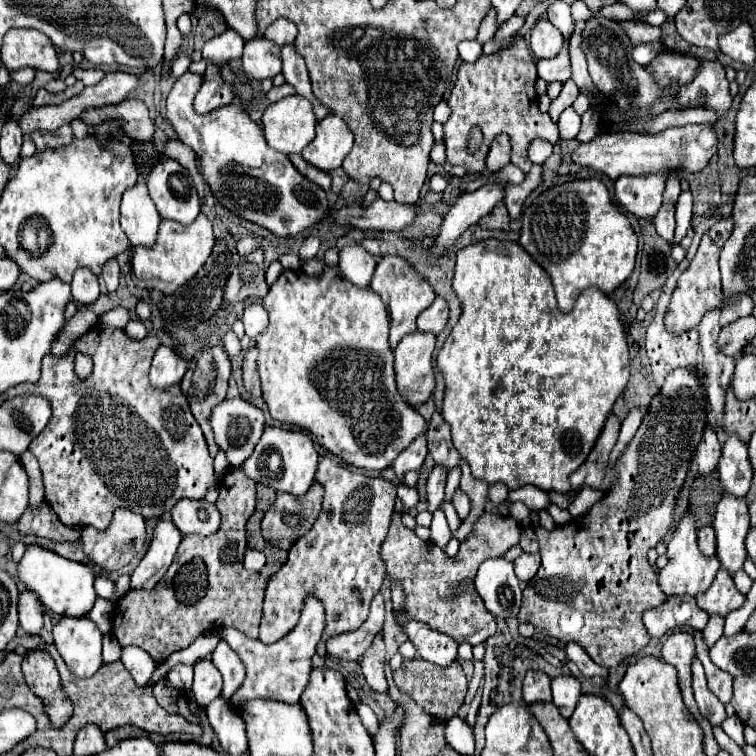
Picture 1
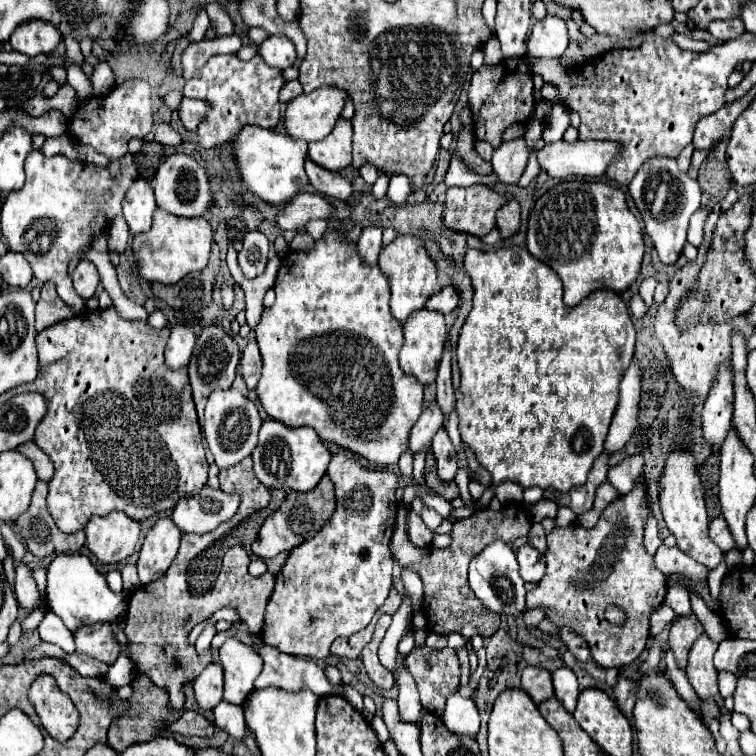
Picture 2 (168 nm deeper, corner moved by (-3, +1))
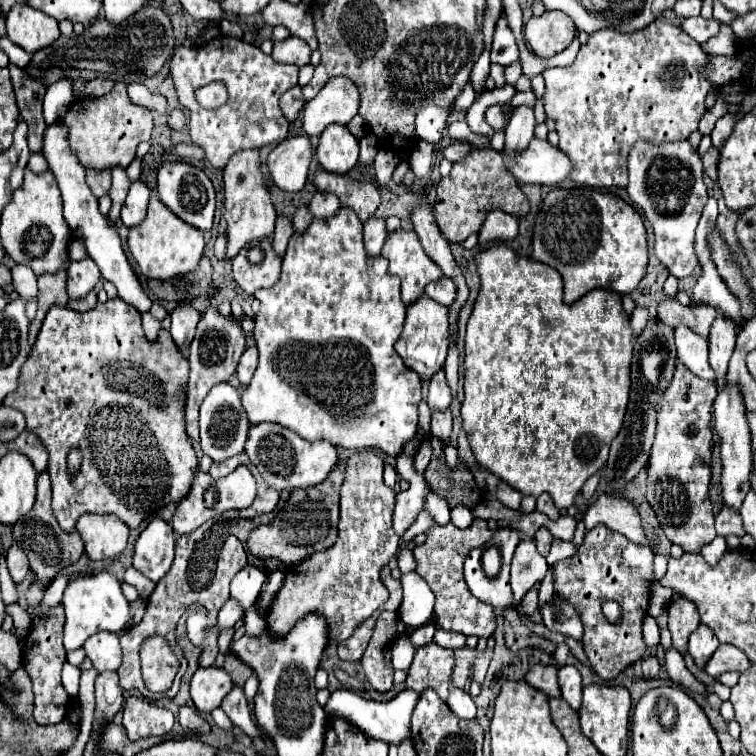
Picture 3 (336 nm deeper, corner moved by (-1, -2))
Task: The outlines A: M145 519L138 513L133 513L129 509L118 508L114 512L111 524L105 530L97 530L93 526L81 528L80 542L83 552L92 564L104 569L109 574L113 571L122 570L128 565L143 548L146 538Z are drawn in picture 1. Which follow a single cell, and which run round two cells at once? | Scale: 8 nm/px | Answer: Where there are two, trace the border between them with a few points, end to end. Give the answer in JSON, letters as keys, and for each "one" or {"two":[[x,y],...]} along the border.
{"A":"one"}

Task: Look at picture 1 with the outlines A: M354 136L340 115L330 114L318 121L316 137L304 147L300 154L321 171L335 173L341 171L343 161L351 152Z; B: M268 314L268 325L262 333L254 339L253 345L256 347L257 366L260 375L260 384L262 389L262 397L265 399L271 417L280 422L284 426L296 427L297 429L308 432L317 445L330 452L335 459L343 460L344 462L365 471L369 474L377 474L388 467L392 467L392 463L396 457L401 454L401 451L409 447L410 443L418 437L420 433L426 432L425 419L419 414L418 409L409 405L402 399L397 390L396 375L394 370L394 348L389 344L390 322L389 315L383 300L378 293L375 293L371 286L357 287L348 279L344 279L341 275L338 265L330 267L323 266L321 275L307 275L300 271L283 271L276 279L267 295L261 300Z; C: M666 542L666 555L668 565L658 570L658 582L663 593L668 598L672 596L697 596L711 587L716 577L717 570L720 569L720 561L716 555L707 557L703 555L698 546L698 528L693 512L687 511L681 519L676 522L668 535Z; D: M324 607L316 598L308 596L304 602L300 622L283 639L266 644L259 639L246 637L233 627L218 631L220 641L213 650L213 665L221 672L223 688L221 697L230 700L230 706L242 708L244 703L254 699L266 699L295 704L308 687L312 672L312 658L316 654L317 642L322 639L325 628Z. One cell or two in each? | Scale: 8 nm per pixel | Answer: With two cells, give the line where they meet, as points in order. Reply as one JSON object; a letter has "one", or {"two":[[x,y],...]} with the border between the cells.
{"A":"one","B":"one","C":"one","D":{"two":[[220,640],[224,640],[240,657],[246,670],[243,681],[231,699]]}}

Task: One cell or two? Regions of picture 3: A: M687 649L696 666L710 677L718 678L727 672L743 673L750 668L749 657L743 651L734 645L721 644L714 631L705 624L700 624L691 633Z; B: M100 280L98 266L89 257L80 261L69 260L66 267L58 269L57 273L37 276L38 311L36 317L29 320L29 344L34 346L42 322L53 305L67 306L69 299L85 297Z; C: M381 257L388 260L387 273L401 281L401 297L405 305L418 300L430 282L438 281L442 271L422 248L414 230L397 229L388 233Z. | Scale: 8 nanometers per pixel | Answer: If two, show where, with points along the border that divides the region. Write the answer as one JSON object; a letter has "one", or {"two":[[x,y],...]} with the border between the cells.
{"A":{"two":[[721,644],[709,657],[703,670]]},"B":{"two":[[66,267],[65,291],[69,298]]},"C":"one"}

